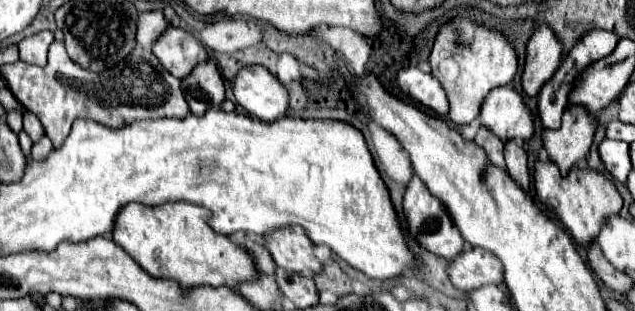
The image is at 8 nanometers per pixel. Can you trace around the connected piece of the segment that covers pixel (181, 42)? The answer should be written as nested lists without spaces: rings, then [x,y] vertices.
[[[169,26],[157,38],[157,42],[153,44],[153,54],[175,78],[183,78],[183,74],[187,74],[187,70],[191,70],[195,62],[209,58],[203,44],[191,32],[173,26]]]

